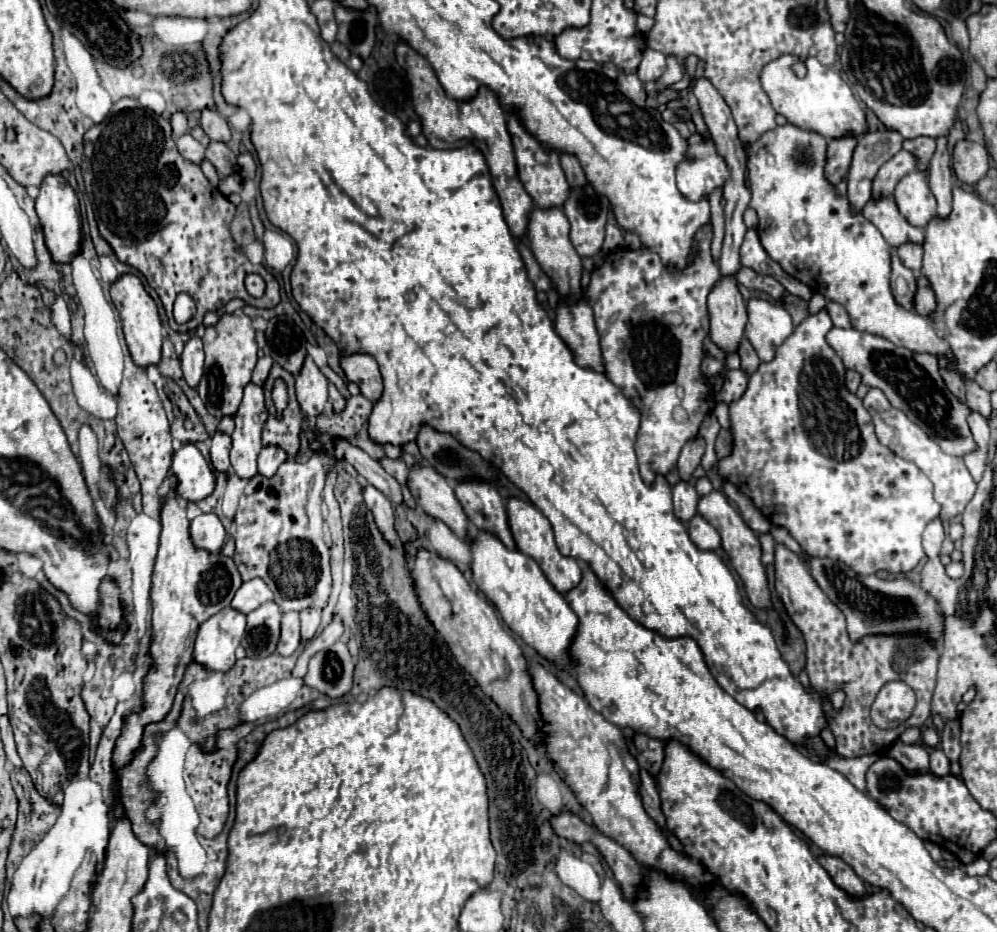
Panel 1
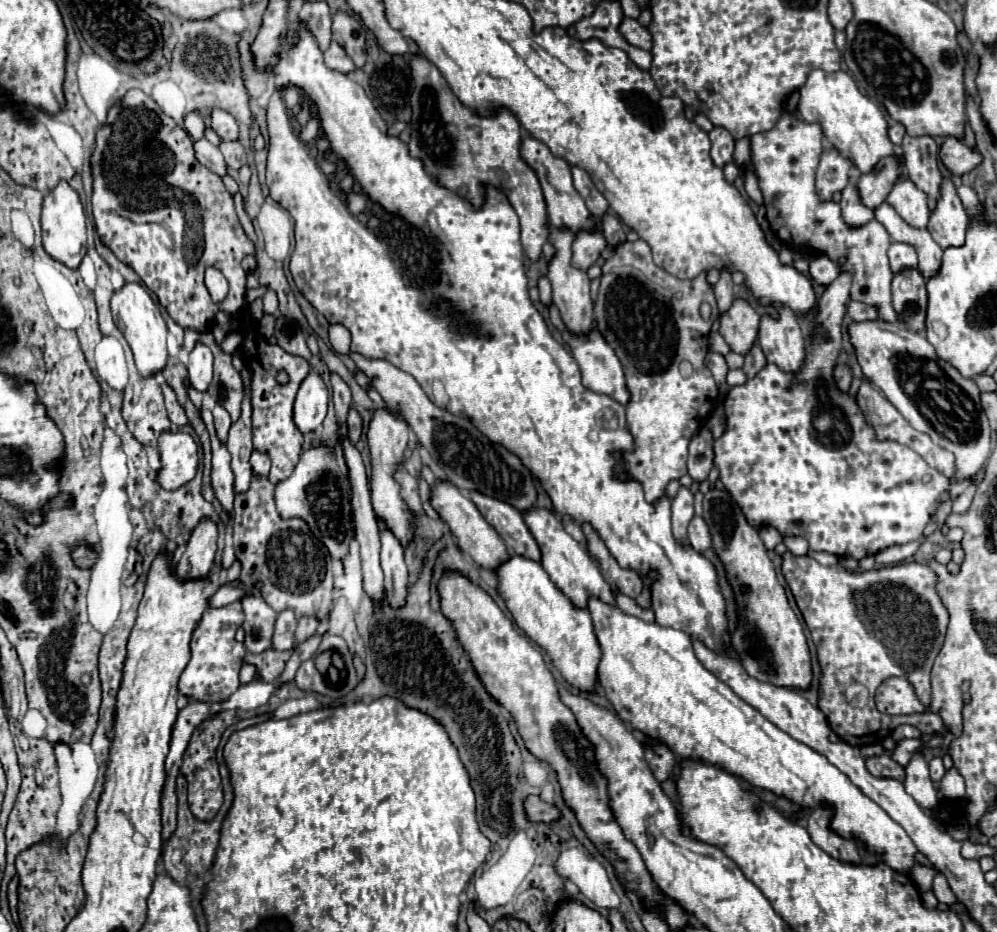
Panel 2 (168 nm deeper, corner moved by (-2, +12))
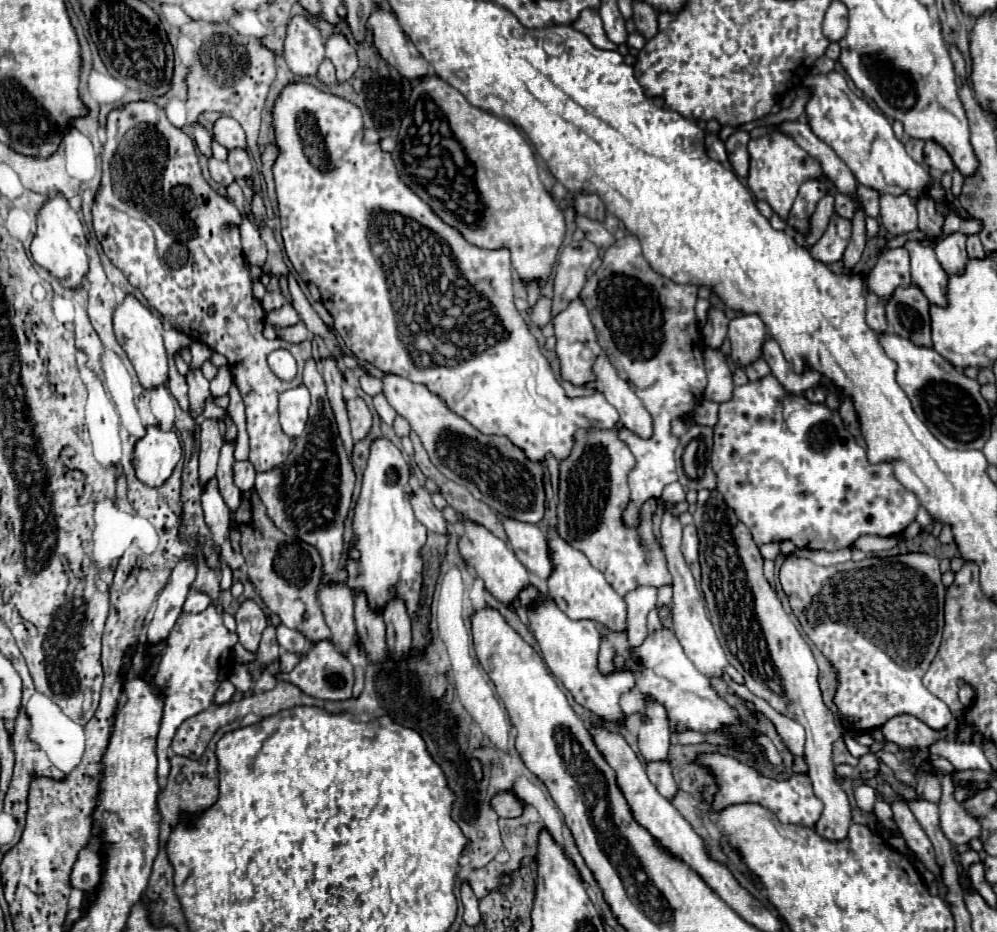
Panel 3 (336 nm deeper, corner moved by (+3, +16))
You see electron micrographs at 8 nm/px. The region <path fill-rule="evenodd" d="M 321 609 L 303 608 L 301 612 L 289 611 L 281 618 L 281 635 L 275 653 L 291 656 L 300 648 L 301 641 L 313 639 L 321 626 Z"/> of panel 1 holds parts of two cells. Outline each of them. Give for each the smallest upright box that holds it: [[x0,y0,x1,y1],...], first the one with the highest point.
[[299,608,321,641],[275,612,301,656]]

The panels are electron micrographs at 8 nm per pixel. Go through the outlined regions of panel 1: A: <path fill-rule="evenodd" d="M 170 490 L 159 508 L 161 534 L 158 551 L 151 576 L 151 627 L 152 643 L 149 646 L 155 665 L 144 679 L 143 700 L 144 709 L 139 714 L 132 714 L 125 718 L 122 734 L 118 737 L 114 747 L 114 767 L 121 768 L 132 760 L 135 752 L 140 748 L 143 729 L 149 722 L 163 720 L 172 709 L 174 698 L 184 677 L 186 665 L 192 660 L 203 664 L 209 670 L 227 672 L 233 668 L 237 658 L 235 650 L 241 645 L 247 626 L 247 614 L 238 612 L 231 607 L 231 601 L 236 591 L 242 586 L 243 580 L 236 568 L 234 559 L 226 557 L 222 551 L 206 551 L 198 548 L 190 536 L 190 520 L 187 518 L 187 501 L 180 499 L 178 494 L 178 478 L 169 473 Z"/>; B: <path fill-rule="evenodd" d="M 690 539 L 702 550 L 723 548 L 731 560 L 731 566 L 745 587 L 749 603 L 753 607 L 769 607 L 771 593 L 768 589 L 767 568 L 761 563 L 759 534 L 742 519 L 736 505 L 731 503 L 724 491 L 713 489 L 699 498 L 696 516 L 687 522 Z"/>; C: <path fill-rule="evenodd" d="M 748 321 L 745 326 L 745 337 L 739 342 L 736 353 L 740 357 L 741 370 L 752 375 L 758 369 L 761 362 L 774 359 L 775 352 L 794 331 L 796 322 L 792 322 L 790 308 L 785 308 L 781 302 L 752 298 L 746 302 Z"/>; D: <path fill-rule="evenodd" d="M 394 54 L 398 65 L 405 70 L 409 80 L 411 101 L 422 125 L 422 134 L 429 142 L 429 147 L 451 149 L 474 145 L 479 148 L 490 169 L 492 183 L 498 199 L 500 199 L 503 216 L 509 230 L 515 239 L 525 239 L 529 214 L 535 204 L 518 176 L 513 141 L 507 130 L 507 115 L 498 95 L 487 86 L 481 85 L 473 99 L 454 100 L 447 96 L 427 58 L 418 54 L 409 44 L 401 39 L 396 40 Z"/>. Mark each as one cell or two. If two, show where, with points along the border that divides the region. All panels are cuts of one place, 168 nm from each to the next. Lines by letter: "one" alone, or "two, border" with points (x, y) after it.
A: two, border (230, 606), (227, 605), (210, 615), (199, 626), (195, 635), (191, 656), (193, 659)
B: two, border (696, 513), (707, 519), (717, 530), (721, 545)
C: two, border (745, 337), (753, 349), (761, 361)
D: one

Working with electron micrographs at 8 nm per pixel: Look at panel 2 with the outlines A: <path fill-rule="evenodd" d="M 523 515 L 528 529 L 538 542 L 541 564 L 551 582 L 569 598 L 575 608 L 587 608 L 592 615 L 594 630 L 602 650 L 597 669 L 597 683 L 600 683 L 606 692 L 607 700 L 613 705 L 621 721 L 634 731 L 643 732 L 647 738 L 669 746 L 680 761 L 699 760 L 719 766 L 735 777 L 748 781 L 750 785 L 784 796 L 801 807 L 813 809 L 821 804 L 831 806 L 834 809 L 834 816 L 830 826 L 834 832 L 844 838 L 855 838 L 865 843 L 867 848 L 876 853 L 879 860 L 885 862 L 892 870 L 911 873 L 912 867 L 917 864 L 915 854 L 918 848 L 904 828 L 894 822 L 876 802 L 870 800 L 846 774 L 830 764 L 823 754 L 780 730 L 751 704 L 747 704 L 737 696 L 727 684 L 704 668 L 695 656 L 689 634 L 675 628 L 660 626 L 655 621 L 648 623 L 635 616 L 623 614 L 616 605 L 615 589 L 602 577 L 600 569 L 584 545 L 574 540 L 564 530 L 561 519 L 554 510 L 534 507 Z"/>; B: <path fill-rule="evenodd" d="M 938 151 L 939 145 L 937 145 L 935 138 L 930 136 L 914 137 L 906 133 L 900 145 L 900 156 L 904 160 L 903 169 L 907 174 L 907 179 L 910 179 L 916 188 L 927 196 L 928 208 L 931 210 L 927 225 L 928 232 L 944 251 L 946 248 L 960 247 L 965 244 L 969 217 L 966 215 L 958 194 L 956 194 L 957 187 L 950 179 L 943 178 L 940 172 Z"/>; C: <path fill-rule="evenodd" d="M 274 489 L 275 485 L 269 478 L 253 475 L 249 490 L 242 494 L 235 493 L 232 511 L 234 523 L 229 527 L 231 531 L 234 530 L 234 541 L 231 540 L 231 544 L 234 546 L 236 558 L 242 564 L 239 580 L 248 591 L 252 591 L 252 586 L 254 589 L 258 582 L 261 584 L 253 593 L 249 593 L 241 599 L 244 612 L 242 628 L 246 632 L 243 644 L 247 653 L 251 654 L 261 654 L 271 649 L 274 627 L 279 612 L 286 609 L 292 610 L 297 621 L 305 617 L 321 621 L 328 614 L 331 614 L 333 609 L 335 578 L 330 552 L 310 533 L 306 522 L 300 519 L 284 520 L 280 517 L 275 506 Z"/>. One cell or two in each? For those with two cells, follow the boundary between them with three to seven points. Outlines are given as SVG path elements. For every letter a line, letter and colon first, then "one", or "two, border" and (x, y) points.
A: two, border (615, 605), (611, 605), (601, 599), (592, 598), (588, 602), (587, 607)
B: two, border (944, 178), (940, 185), (940, 197), (932, 211)
C: two, border (252, 593), (258, 594), (277, 613)

